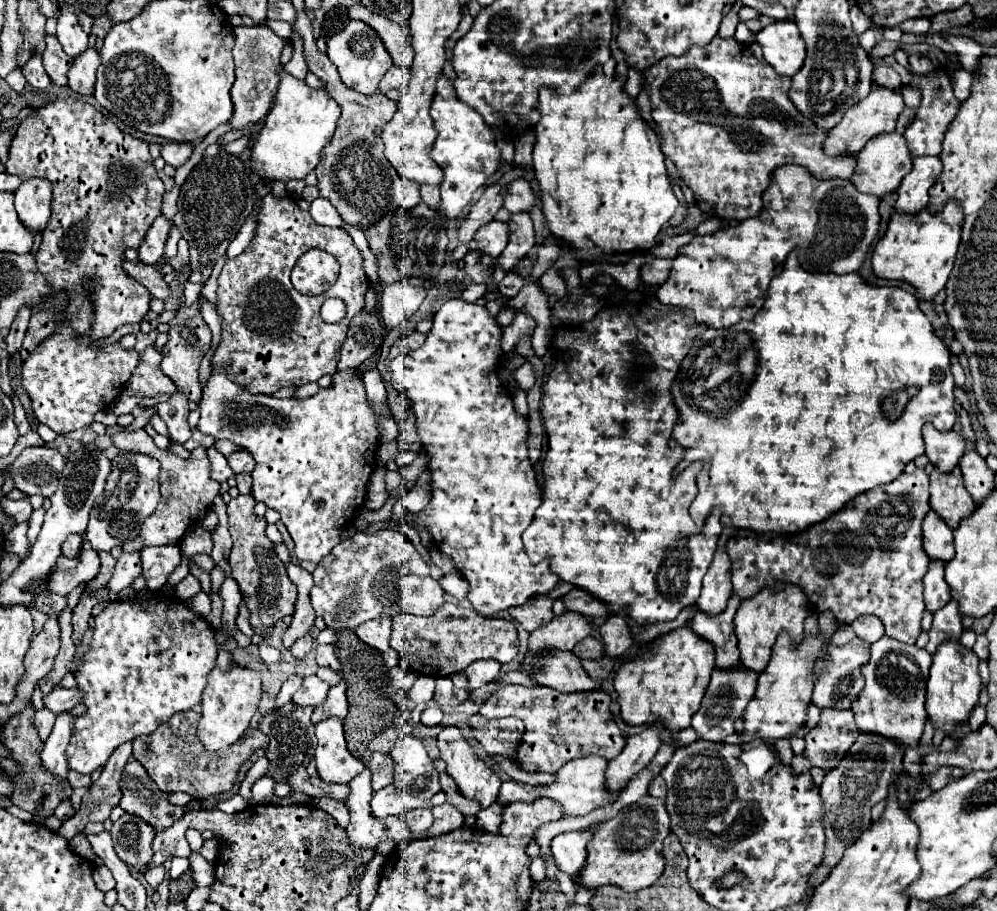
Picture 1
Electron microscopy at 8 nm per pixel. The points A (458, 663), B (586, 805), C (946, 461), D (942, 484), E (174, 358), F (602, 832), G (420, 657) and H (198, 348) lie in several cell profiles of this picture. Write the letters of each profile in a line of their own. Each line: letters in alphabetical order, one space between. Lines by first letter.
A G
B
C
D
E H
F

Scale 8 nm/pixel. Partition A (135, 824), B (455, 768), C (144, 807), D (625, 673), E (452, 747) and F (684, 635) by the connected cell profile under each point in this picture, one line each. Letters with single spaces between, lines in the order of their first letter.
A
B E
C
D F

